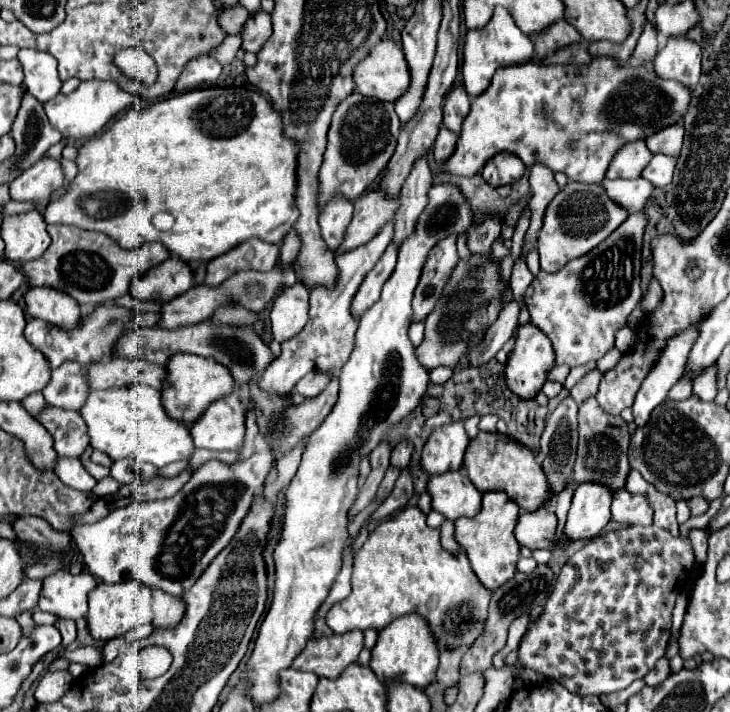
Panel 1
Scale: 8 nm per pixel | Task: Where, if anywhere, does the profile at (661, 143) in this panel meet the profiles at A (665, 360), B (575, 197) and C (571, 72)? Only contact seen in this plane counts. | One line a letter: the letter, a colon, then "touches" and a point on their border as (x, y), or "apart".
A: apart
B: apart
C: touches (662, 128)

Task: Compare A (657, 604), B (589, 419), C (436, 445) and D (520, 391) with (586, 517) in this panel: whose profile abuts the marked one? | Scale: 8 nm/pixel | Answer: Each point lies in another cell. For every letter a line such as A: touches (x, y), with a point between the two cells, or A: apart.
A: touches (597, 535)
B: touches (597, 483)
C: apart
D: apart

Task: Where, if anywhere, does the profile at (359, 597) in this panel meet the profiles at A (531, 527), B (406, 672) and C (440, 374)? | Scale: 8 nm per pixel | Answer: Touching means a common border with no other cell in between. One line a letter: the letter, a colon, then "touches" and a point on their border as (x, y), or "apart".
A: apart
B: touches (419, 616)
C: apart

